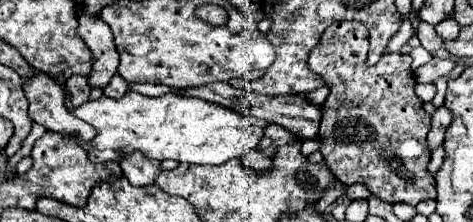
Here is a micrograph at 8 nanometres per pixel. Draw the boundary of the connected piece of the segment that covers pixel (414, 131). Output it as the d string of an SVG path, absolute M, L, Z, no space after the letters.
M345 20L327 28L319 44L309 54L309 68L317 72L331 90L321 118L321 154L327 168L343 184L351 186L363 182L369 192L389 204L411 204L417 206L421 200L435 200L435 180L427 166L431 152L427 146L427 132L431 130L431 116L423 110L421 98L415 94L415 78L411 72L411 56L403 52L383 54L381 64L367 66L367 28L361 22Z

